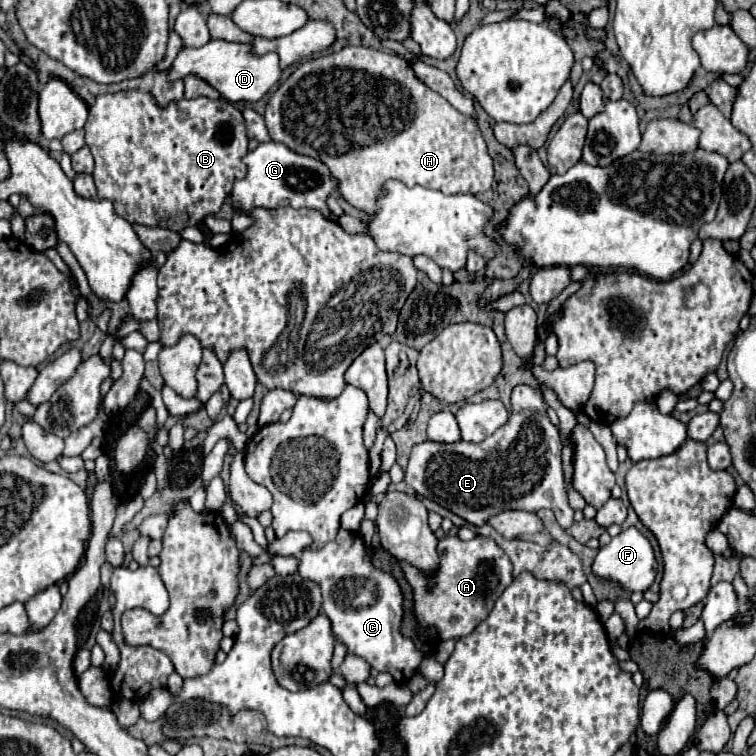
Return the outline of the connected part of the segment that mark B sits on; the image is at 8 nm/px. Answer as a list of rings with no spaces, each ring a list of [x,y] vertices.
[[[120,91],[114,95],[100,95],[90,107],[84,125],[86,145],[92,149],[96,167],[94,183],[100,199],[110,199],[116,213],[128,223],[142,223],[150,227],[164,227],[180,231],[188,225],[198,225],[206,215],[220,211],[230,195],[232,183],[246,175],[242,157],[248,151],[248,137],[242,113],[226,99],[180,99],[168,107],[158,107],[150,93]]]

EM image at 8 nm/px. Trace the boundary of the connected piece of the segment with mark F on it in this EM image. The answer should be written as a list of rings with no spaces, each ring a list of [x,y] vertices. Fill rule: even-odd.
[[[634,527],[622,531],[620,535],[616,535],[608,545],[600,547],[598,555],[592,561],[592,573],[596,577],[602,579],[610,579],[614,583],[618,583],[622,589],[626,591],[646,591],[654,579],[656,579],[656,571],[658,571],[658,563],[652,551],[650,541]]]

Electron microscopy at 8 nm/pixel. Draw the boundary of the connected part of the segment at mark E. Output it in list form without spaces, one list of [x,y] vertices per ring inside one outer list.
[[[516,385],[512,389],[508,423],[484,441],[456,441],[450,445],[424,441],[414,445],[404,481],[418,495],[440,503],[478,527],[488,521],[488,515],[504,509],[552,509],[562,529],[572,525],[574,511],[566,495],[560,431],[556,431],[546,415],[542,393],[530,385]]]

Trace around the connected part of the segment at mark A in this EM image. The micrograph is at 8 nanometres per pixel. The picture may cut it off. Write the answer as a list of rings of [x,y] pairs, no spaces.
[[[476,535],[470,541],[444,537],[438,541],[436,551],[440,555],[440,563],[432,575],[426,575],[406,561],[400,561],[400,567],[412,587],[418,625],[434,627],[442,639],[460,639],[470,635],[474,627],[488,617],[496,599],[512,583],[512,563],[494,539],[482,535]]]

